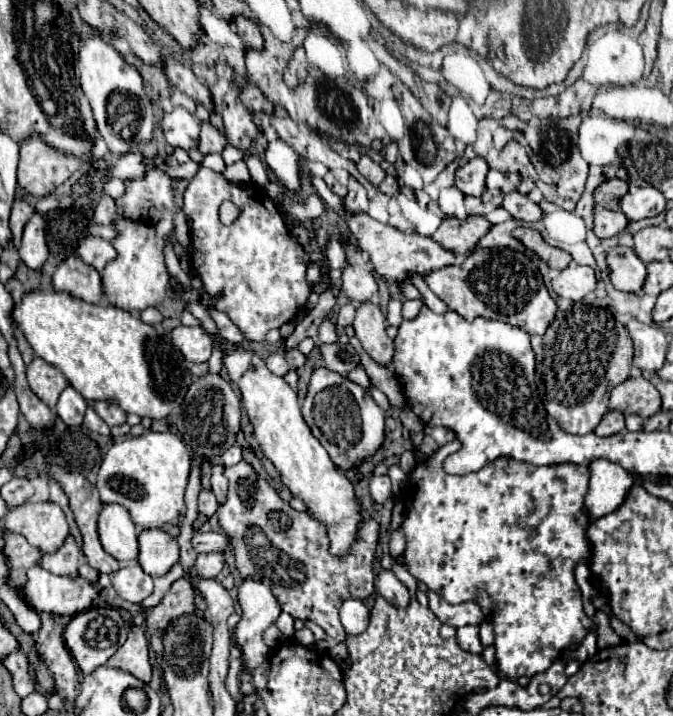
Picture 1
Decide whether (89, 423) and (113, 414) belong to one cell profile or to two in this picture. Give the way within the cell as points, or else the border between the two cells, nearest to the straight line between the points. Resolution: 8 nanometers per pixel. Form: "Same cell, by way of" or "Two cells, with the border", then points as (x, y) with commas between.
Two cells, with the border (93, 407), (94, 411), (96, 411), (96, 413), (111, 428)

